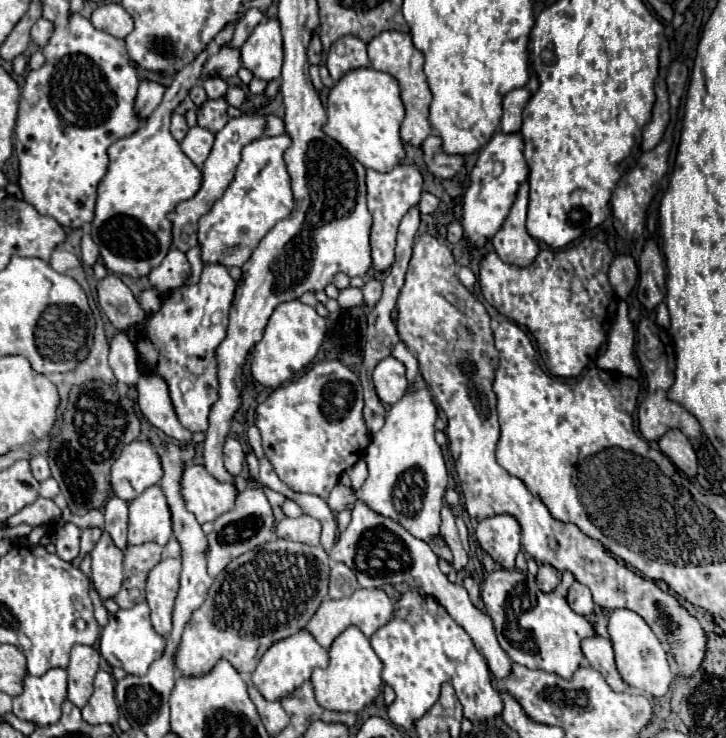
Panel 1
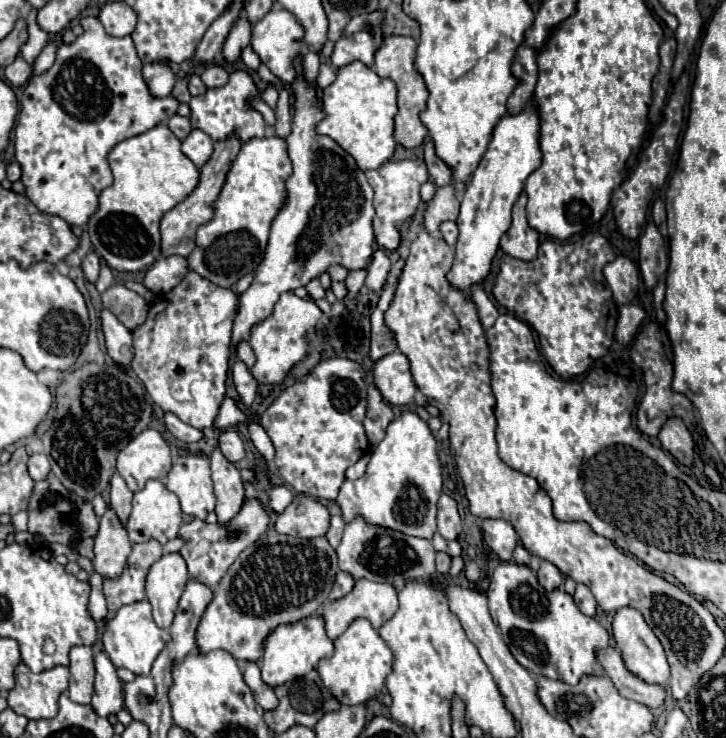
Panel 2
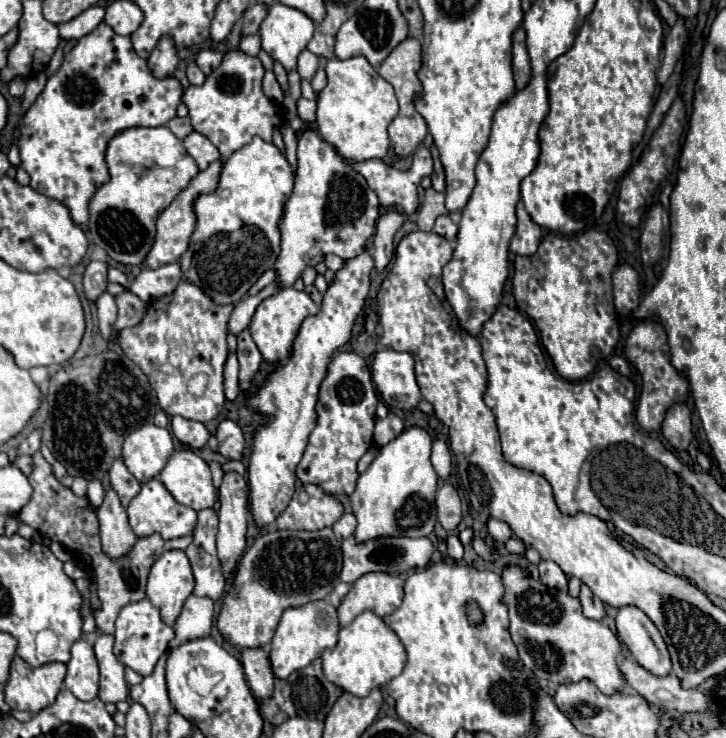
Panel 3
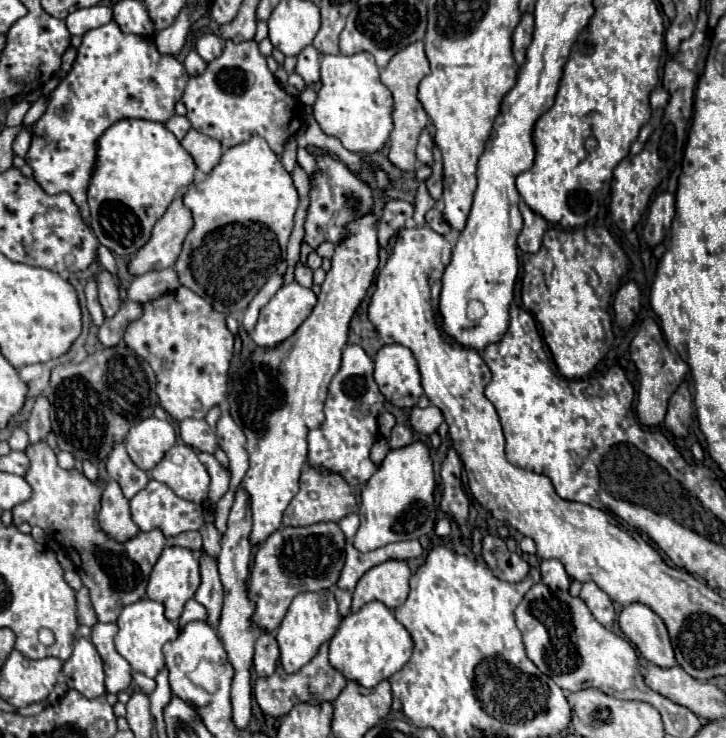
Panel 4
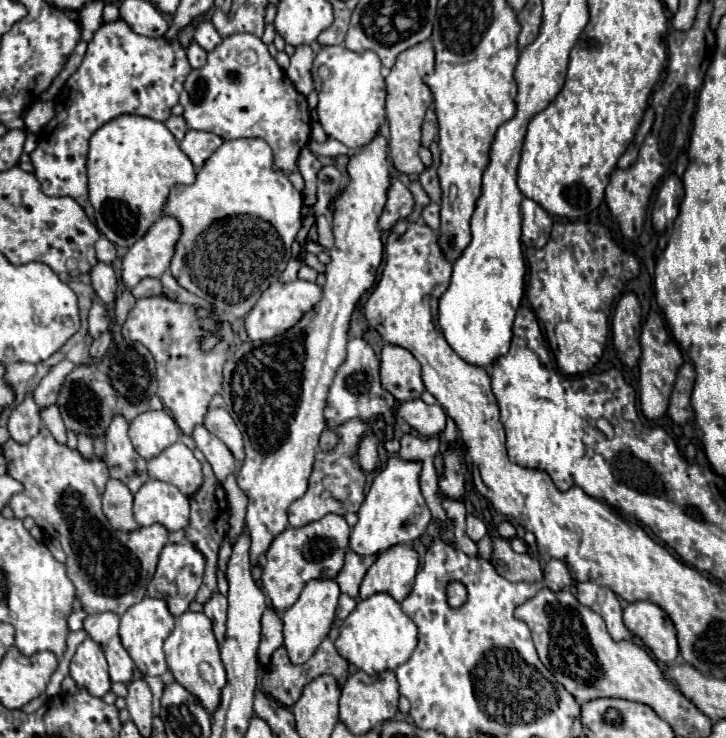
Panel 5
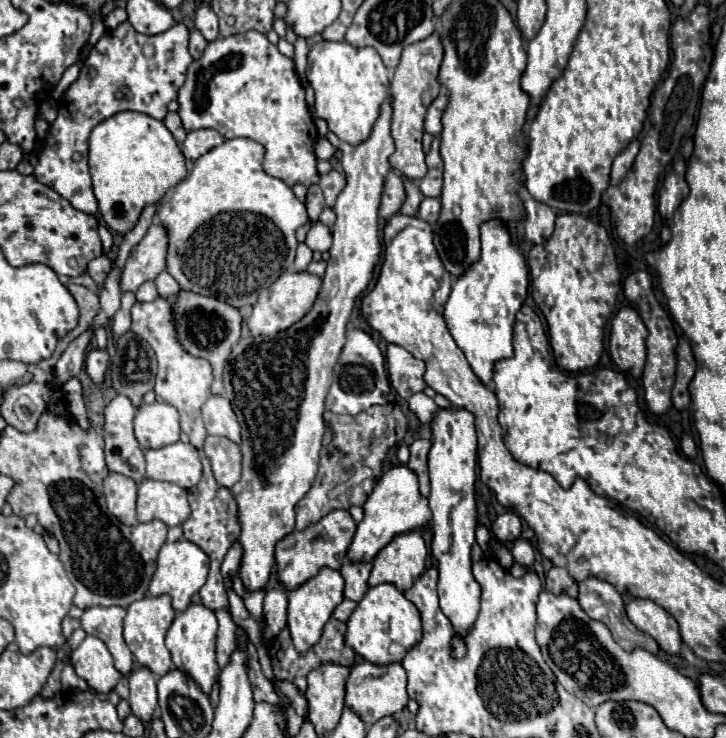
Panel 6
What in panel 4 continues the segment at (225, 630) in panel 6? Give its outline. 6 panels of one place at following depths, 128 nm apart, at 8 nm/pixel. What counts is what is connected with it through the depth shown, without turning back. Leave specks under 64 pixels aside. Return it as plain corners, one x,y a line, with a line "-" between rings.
200,550
196,554
198,562
200,562
200,586
196,590
196,600
206,606
208,610
208,624
216,626
220,622
220,612
222,612
222,598
224,598
224,590
218,578
218,568
216,568
216,558
212,558
210,554
206,554
204,550

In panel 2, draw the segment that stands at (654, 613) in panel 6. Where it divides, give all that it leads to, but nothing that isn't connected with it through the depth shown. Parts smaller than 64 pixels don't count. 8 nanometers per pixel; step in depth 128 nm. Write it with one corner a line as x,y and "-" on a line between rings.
620,608
614,614
612,620
612,636
616,640
616,646
624,658
626,668
634,674
640,676
640,680
648,682
648,684
666,684
670,678
670,666
666,662
666,654
664,648
660,644
660,640
656,638
656,634
652,632
652,628
646,624
646,620
642,618
642,614
634,608

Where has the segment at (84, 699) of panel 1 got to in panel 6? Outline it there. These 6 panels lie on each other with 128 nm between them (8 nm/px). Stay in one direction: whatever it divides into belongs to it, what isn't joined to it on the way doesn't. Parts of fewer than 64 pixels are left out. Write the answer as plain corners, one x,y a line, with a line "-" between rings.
86,636
82,640
82,644
72,652
70,664
76,674
84,678
88,686
98,694
108,694
122,678
122,674
114,668
106,644
96,636

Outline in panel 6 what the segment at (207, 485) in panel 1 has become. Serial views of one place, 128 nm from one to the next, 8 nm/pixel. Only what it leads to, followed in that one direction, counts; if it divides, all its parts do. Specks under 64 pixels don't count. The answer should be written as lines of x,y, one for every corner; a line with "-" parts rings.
176,442
158,450
144,450
146,478
174,482
182,488
192,488
200,482
202,464
192,444

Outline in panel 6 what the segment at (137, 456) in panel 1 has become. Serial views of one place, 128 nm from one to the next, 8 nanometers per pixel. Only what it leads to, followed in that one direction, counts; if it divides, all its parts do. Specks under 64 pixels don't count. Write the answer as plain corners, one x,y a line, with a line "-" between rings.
166,402
142,404
134,416
134,436
142,448
162,448
180,440
178,412

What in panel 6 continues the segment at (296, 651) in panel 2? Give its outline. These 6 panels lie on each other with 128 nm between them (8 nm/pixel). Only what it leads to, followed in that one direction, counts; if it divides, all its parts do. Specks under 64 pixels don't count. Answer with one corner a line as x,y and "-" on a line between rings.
322,568
314,578
310,578
300,588
288,594
288,628
290,628
294,648
300,654
304,654
320,640
324,624
330,620
334,608
344,600
342,590
344,590
344,578
340,576
340,572
332,568

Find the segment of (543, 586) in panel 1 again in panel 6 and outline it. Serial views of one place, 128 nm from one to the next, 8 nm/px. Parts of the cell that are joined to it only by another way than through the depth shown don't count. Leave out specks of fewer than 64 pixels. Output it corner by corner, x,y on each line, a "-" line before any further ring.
552,566
550,572
546,574
546,590
550,590
552,594
562,594
570,584
574,584
574,580
570,578
566,568

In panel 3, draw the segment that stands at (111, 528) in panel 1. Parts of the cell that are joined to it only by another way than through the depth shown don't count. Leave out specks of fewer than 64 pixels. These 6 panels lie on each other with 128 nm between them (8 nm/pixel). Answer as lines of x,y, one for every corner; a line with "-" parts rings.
122,458
112,464
112,468
110,468
110,482
112,482
112,488
118,494
122,506
128,508
130,500
140,492
140,482
128,472
128,468
122,462

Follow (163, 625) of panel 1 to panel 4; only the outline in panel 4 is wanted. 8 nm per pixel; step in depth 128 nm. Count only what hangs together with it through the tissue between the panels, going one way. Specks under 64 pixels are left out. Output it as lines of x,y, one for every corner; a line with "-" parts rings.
172,546
172,548
162,550
162,554
160,554
152,574
150,574
148,598
156,600
156,602
162,602
164,608
166,608
166,618
174,622
174,620
180,618
184,604
196,594
198,586
200,586
200,566
198,566
196,556
188,548

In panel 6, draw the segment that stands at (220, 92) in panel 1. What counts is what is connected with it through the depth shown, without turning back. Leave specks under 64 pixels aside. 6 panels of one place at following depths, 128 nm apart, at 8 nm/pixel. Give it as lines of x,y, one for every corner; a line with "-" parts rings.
202,4
196,12
196,28
202,32
202,36
212,42
218,38
218,16
208,4

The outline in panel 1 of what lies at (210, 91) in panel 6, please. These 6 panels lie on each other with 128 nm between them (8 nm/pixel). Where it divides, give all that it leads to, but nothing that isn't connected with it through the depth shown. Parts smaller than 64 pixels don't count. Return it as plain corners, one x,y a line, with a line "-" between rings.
224,98
220,100
208,100
198,108
198,124
206,130
210,130
212,134
216,134
218,130
224,128
224,124
228,122
228,114
226,114
228,102

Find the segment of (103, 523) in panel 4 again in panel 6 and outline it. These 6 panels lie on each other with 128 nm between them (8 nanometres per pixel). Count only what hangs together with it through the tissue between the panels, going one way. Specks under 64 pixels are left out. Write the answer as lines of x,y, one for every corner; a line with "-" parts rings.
110,472
104,480
104,498
108,504
108,512
116,516
122,524
136,526
136,492
138,486
132,478

